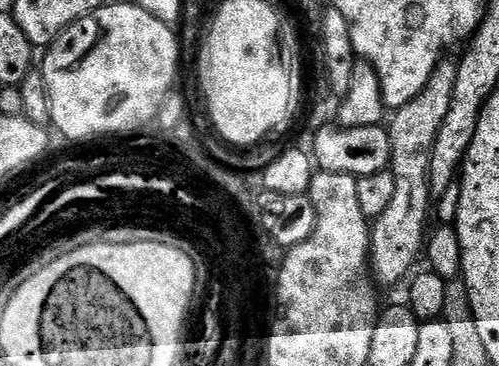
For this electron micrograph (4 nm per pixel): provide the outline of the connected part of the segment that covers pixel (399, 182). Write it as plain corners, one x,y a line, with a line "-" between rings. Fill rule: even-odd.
440,63
429,78
425,90
417,94
413,102
398,109
389,120
391,133
391,167
395,179
393,202
389,210
374,221
371,229
370,271
375,272
374,279
383,284
399,284
412,275
411,267
415,259
420,259
425,248
425,237
428,235
427,215
433,212
433,197
429,184
429,164
433,158
434,143
441,131
441,122
449,114
449,102
453,98
453,86
457,78
457,67
454,63

